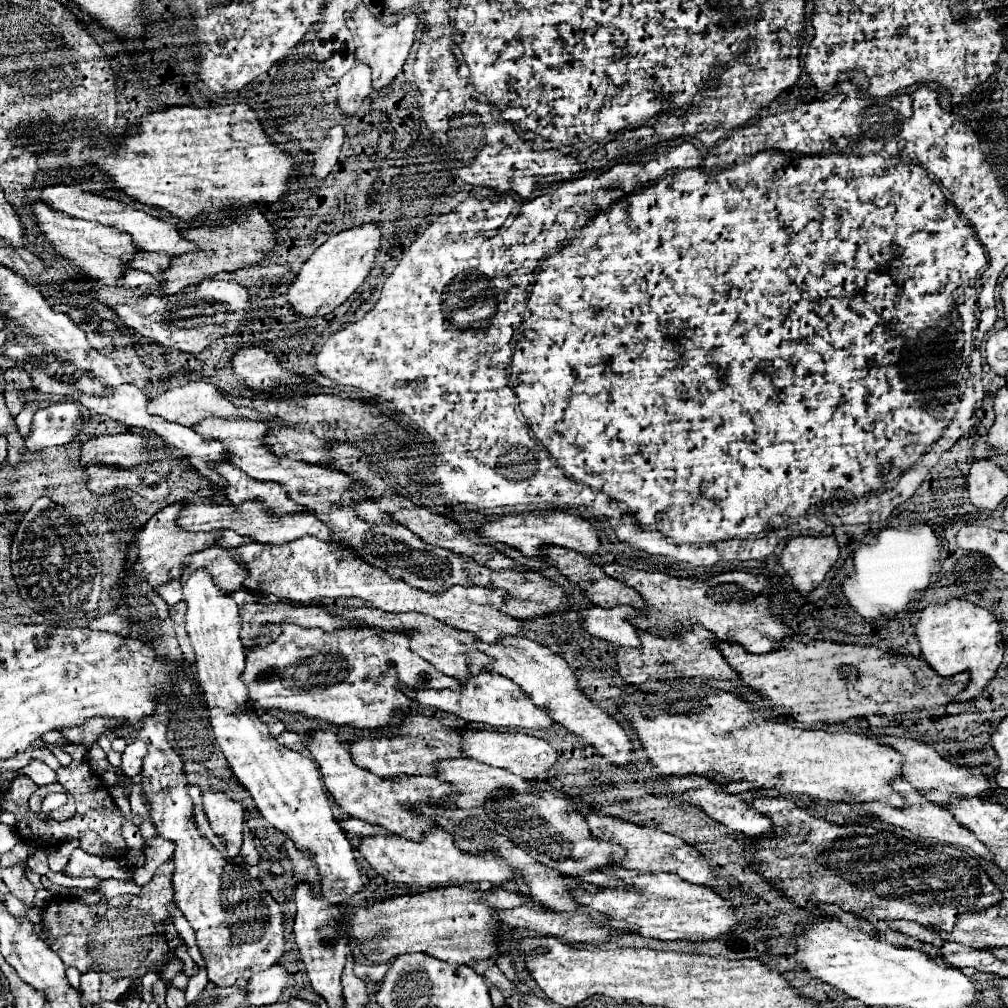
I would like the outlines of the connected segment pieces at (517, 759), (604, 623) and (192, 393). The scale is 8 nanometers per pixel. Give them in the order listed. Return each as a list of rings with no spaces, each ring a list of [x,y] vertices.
[[[465,731],[463,733],[465,741],[463,741],[463,751],[481,763],[493,765],[493,767],[503,767],[523,779],[539,779],[543,777],[549,769],[553,769],[553,765],[557,763],[559,751],[555,751],[549,741],[539,739],[539,737],[531,737],[531,735],[523,735],[523,733],[515,733],[515,731]]]
[[[591,607],[583,613],[583,627],[605,641],[611,641],[621,647],[641,647],[639,631],[629,623],[629,617],[639,615],[639,609],[633,607],[615,607],[615,609],[603,609],[603,607]]]
[[[203,381],[187,383],[187,385],[181,385],[181,387],[169,389],[169,391],[165,391],[163,395],[151,399],[151,401],[149,401],[149,413],[159,415],[159,417],[163,417],[163,419],[167,419],[167,421],[175,421],[175,423],[187,425],[187,427],[193,427],[193,425],[197,425],[201,419],[207,419],[207,417],[233,417],[233,419],[269,421],[269,415],[259,415],[259,411],[255,411],[255,409],[251,409],[251,407],[235,405],[225,391],[221,391],[219,387],[215,387],[215,385],[211,385],[211,383],[203,383]]]

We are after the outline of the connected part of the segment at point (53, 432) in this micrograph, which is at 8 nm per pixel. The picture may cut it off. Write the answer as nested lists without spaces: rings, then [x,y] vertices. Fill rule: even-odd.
[[[77,401],[55,403],[47,411],[37,411],[33,417],[31,433],[25,437],[29,451],[39,451],[53,445],[71,443],[73,437],[83,429],[81,405]]]

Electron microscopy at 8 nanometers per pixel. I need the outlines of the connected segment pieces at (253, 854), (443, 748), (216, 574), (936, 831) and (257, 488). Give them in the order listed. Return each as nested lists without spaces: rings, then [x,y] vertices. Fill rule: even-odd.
[[[245,811],[245,831],[243,831],[243,847],[241,847],[241,855],[243,855],[243,859],[245,859],[249,865],[255,865],[255,863],[261,861],[261,857],[259,857],[259,853],[257,853],[257,849],[255,849],[253,833],[251,833],[247,821],[249,821],[249,811]]]
[[[413,715],[403,721],[403,735],[389,735],[389,737],[359,737],[351,741],[349,745],[353,763],[359,767],[391,779],[397,775],[433,775],[437,777],[437,771],[433,771],[433,763],[441,763],[441,759],[459,759],[465,757],[461,751],[461,731],[447,729],[441,721],[435,717],[425,715]]]
[[[211,545],[199,553],[189,555],[189,559],[185,559],[185,573],[181,581],[185,581],[191,571],[205,567],[223,591],[231,593],[241,589],[247,571],[245,571],[245,563],[237,563],[237,557],[233,555],[233,551],[235,547]]]
[[[895,779],[893,781],[893,789],[895,791],[901,791],[901,795],[905,797],[905,805],[901,809],[893,809],[891,805],[881,805],[881,803],[867,803],[863,805],[863,809],[869,813],[869,815],[877,815],[881,817],[885,823],[889,825],[897,825],[897,827],[903,827],[907,831],[913,831],[917,833],[919,837],[929,837],[929,839],[937,839],[937,841],[943,841],[943,843],[949,843],[949,845],[957,845],[957,847],[967,847],[971,849],[977,857],[985,859],[985,861],[993,861],[993,853],[971,833],[971,831],[965,831],[965,827],[961,827],[953,815],[949,815],[949,811],[945,811],[945,807],[939,807],[931,801],[925,799],[925,795],[913,791],[913,787],[909,785],[909,781],[905,779]]]
[[[231,463],[219,465],[221,477],[227,481],[227,487],[217,487],[215,483],[207,481],[211,489],[219,491],[221,495],[227,495],[227,499],[233,505],[241,505],[243,501],[263,501],[267,507],[271,507],[275,513],[293,513],[293,511],[305,511],[305,507],[293,503],[287,497],[285,487],[273,481],[257,481],[249,479],[239,467],[233,467]]]

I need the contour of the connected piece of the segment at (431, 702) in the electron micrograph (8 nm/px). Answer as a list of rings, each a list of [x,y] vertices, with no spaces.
[[[481,673],[477,677],[471,677],[463,683],[461,691],[433,691],[433,689],[405,689],[405,695],[409,695],[413,701],[435,707],[445,713],[453,713],[465,721],[481,721],[491,727],[507,727],[507,729],[551,729],[555,725],[553,717],[549,717],[549,711],[545,707],[533,705],[529,701],[529,695],[525,695],[511,679],[505,679],[497,673]]]

